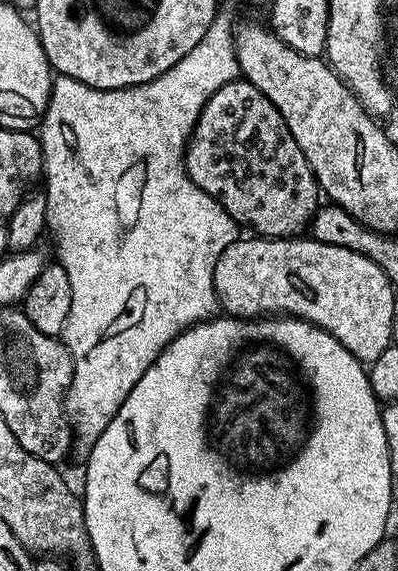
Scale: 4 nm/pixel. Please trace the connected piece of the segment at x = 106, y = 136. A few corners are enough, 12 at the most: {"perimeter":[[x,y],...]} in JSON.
{"perimeter":[[217,16],[174,68],[52,79],[47,233],[87,456],[217,313],[238,223],[184,171],[241,77]]}

